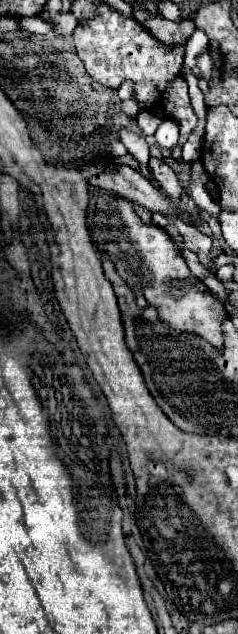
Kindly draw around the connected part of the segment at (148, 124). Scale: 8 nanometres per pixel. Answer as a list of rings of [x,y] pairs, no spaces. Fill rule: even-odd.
[[[143,111],[142,113],[138,114],[136,120],[138,126],[140,127],[144,135],[153,136],[164,118],[157,115],[153,115],[148,111]]]

